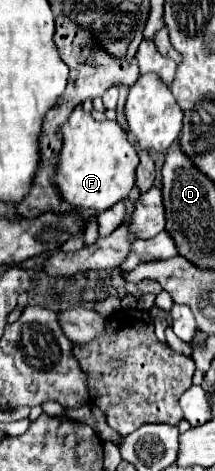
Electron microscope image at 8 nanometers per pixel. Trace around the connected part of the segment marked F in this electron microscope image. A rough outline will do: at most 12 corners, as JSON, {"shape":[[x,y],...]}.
{"shape":[[78,105],[60,131],[54,183],[96,213],[136,183],[136,147],[120,123]]}

